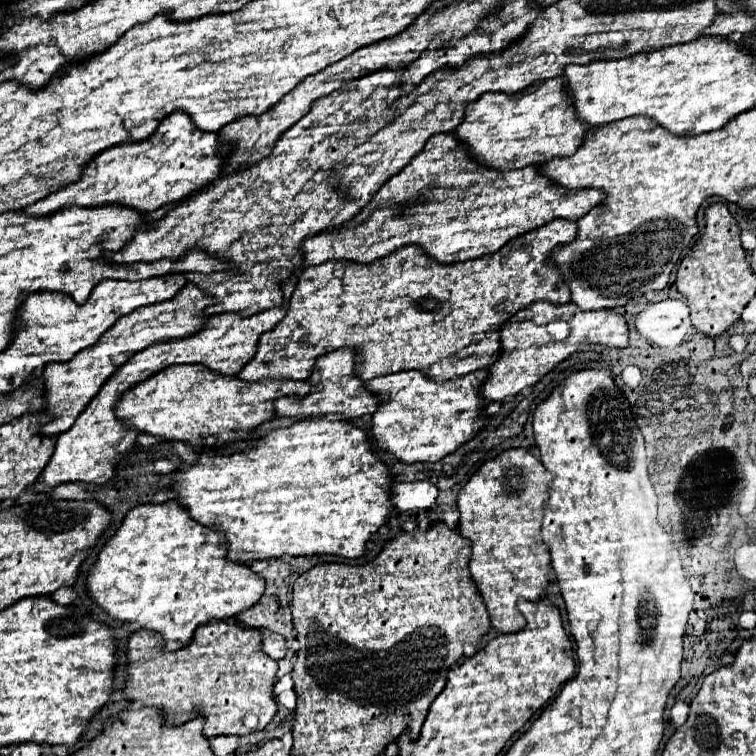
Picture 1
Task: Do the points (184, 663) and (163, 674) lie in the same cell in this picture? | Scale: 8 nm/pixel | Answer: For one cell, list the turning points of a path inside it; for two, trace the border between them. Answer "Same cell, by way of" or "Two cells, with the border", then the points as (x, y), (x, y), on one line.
Same cell, by way of (173, 674)

